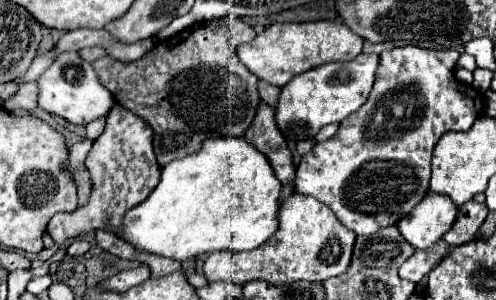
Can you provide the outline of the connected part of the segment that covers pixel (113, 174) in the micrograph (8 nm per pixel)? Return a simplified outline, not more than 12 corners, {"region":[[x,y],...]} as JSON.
{"region":[[113,107],[87,153],[89,201],[47,227],[67,239],[109,229],[161,175],[151,127]]}

